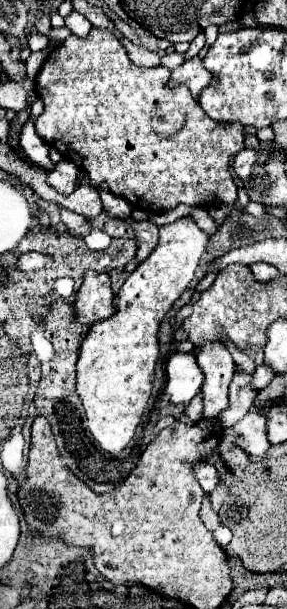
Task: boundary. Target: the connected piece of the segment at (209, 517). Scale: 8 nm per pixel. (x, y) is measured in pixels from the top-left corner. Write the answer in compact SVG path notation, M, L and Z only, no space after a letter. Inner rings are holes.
M205 495L205 497L203 497L203 505L201 505L201 519L203 519L203 523L205 523L211 531L215 531L215 529L221 525L219 515L211 509L211 499L209 499L209 495Z

